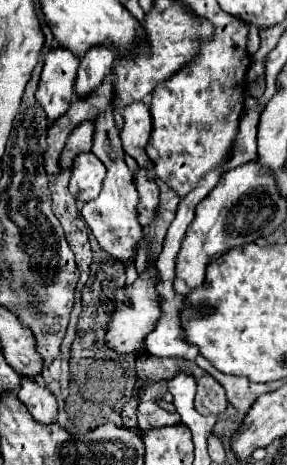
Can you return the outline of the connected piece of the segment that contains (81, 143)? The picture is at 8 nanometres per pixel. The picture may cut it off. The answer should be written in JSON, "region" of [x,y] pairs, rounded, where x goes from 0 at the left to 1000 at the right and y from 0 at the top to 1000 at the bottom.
{"region":[[[282,262],[254,288],[240,292],[226,318],[220,318],[220,331],[213,331],[213,361],[247,361],[254,344],[268,340],[268,331],[289,331],[289,327],[310,327],[317,323],[317,305],[324,305],[324,292],[331,292],[331,267],[324,262]]]}

